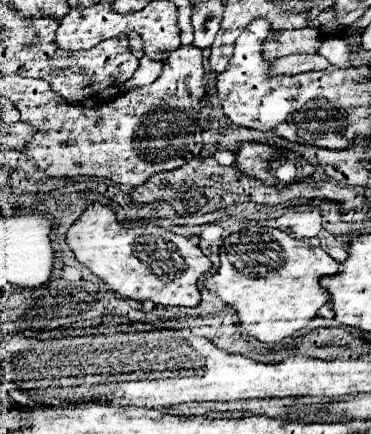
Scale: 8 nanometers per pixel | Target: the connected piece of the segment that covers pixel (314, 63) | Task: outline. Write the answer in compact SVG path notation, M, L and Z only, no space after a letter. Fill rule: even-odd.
M288 55L282 57L278 61L272 63L272 75L296 75L296 73L304 73L304 71L312 71L312 69L326 69L330 63L326 61L326 57L322 55Z

